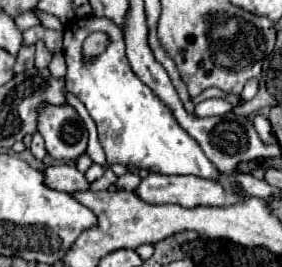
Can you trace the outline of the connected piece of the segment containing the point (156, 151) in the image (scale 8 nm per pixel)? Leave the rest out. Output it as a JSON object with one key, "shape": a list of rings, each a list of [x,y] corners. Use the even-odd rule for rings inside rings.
{"shape":[[[78,18],[64,30],[64,56],[66,56],[66,88],[76,94],[88,108],[98,126],[98,140],[104,148],[108,164],[136,164],[160,174],[194,174],[202,178],[218,178],[216,166],[204,156],[200,146],[178,126],[170,110],[160,102],[148,86],[132,72],[126,52],[124,34],[106,18]],[[92,30],[110,34],[112,44],[104,54],[90,60],[82,54],[82,44]]]}

